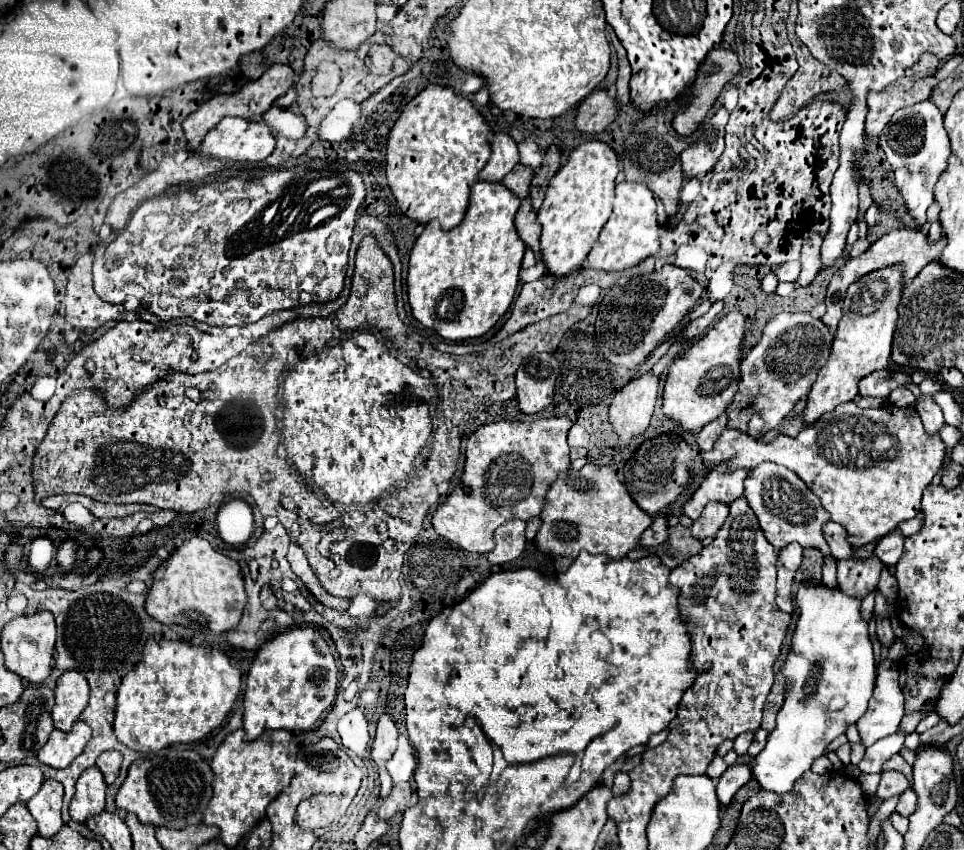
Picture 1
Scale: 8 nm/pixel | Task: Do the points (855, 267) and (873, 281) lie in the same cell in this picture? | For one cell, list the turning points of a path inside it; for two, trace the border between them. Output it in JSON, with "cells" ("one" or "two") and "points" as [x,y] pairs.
{"cells":"two","points":[[846,295],[847,289],[852,285],[852,282],[856,282],[856,280],[865,276],[868,272],[896,265]]}

